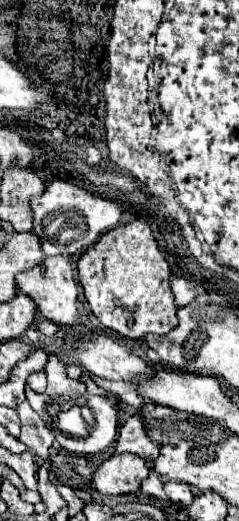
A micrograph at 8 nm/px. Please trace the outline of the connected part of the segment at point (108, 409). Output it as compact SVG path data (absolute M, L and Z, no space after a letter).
M83 393L83 397L89 397L89 409L95 419L93 429L89 431L87 437L81 437L81 439L57 435L57 433L55 433L55 439L69 453L89 455L89 453L97 453L97 451L105 451L115 441L115 437L117 437L117 411L115 411L113 401L109 401L107 397L89 395L89 393Z

